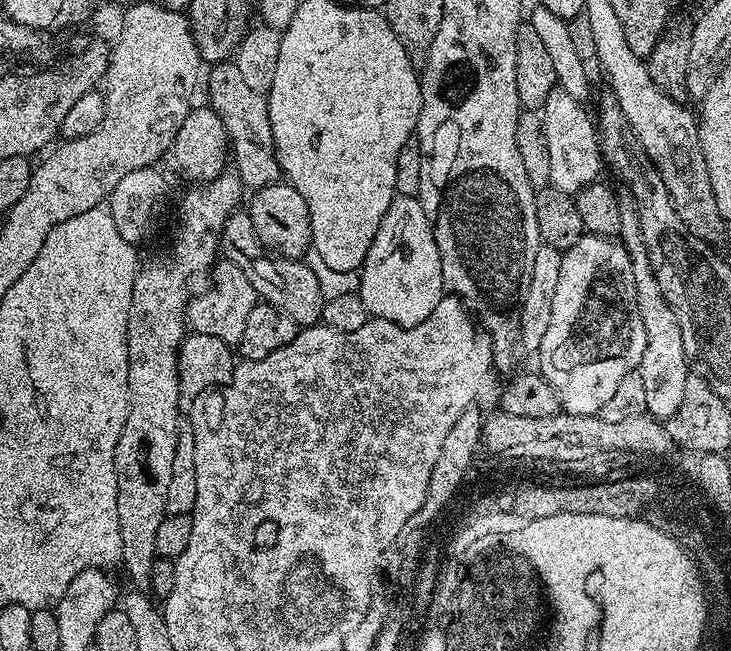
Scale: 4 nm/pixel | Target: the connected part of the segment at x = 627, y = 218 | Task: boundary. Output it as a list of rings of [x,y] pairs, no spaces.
[[[621,207],[622,226],[620,227],[618,238],[624,245],[626,254],[630,254],[630,270],[634,270],[634,290],[636,291],[636,301],[638,302],[638,315],[642,317],[642,326],[646,326],[646,350],[642,350],[642,362],[639,372],[642,376],[643,389],[646,390],[647,415],[655,416],[657,420],[667,421],[669,416],[673,416],[682,406],[682,393],[686,391],[686,378],[690,375],[690,365],[686,358],[686,350],[682,342],[682,329],[678,326],[678,317],[674,315],[674,310],[670,310],[670,302],[662,295],[662,286],[658,286],[658,278],[652,269],[650,254],[646,250],[646,242],[642,238],[642,226],[638,222],[638,214],[635,207]]]

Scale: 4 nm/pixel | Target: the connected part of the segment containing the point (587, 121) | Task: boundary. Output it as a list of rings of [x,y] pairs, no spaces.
[[[557,86],[546,98],[542,109],[546,150],[550,150],[550,185],[573,194],[601,179],[602,153],[598,124],[593,113],[591,116],[584,107],[581,101],[570,98],[566,90]]]

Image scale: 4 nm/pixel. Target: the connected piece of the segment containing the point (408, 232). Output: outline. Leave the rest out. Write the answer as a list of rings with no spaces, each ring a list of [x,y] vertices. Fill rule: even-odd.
[[[398,194],[390,202],[390,210],[386,210],[382,226],[378,226],[378,234],[374,234],[374,242],[370,242],[370,250],[358,273],[358,295],[369,317],[413,328],[434,314],[434,306],[438,306],[446,294],[442,258],[432,233],[430,213],[421,206],[417,197]]]

